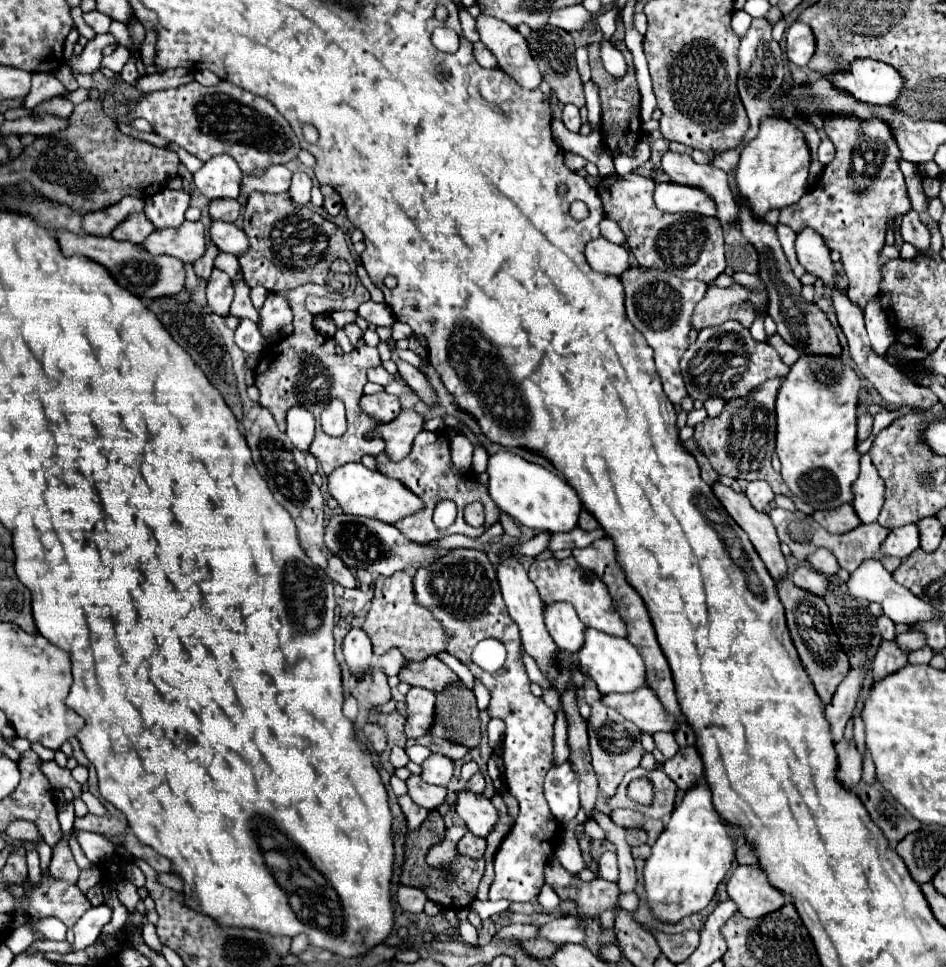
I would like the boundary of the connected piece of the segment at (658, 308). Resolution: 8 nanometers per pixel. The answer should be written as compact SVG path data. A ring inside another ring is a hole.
M629 268L619 276L625 288L625 310L631 324L645 336L647 344L655 352L655 366L657 374L663 382L667 398L677 406L681 404L681 398L687 396L683 376L679 372L679 360L689 348L689 330L691 330L691 312L707 292L707 284L699 280L679 280L677 276L671 276L669 272L659 270L647 270L647 268Z

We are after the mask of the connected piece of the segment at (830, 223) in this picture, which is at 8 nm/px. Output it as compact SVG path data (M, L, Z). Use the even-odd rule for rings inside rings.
M827 112L823 118L823 130L835 144L837 154L833 162L823 168L817 184L801 196L797 206L781 210L779 224L785 224L795 232L809 226L823 236L829 250L839 250L849 278L847 294L855 304L865 308L867 300L879 294L879 254L885 246L887 218L911 210L905 178L899 170L901 150L891 126L881 118L859 120L855 114Z

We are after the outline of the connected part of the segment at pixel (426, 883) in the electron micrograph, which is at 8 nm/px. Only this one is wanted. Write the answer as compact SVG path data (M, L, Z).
M433 810L433 812L429 812L429 816L427 816L427 820L421 824L421 828L409 832L409 836L407 836L405 864L403 864L401 884L423 890L431 902L435 902L435 904L439 904L439 906L443 906L443 908L461 910L461 908L467 908L467 906L475 900L477 886L479 886L479 882L481 882L481 878L483 878L485 860L483 860L483 858L481 858L481 860L469 860L469 858L457 854L457 858L455 858L457 864L453 864L453 868L451 868L451 872L455 874L455 882L451 882L451 884L445 882L445 880L443 880L445 874L443 874L441 870L437 870L437 868L433 868L433 866L429 866L429 864L425 862L427 850L429 850L431 846L439 844L443 838L445 838L445 824L443 824L443 818L441 818L441 814L439 814L437 810Z

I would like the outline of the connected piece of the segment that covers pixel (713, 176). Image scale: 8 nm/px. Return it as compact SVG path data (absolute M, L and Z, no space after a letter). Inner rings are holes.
M667 152L661 160L663 172L669 176L673 184L683 186L695 186L711 196L717 208L717 218L723 226L735 224L739 206L735 202L735 196L729 188L729 176L727 172L715 168L713 164L695 164L691 156L687 154L675 154Z

